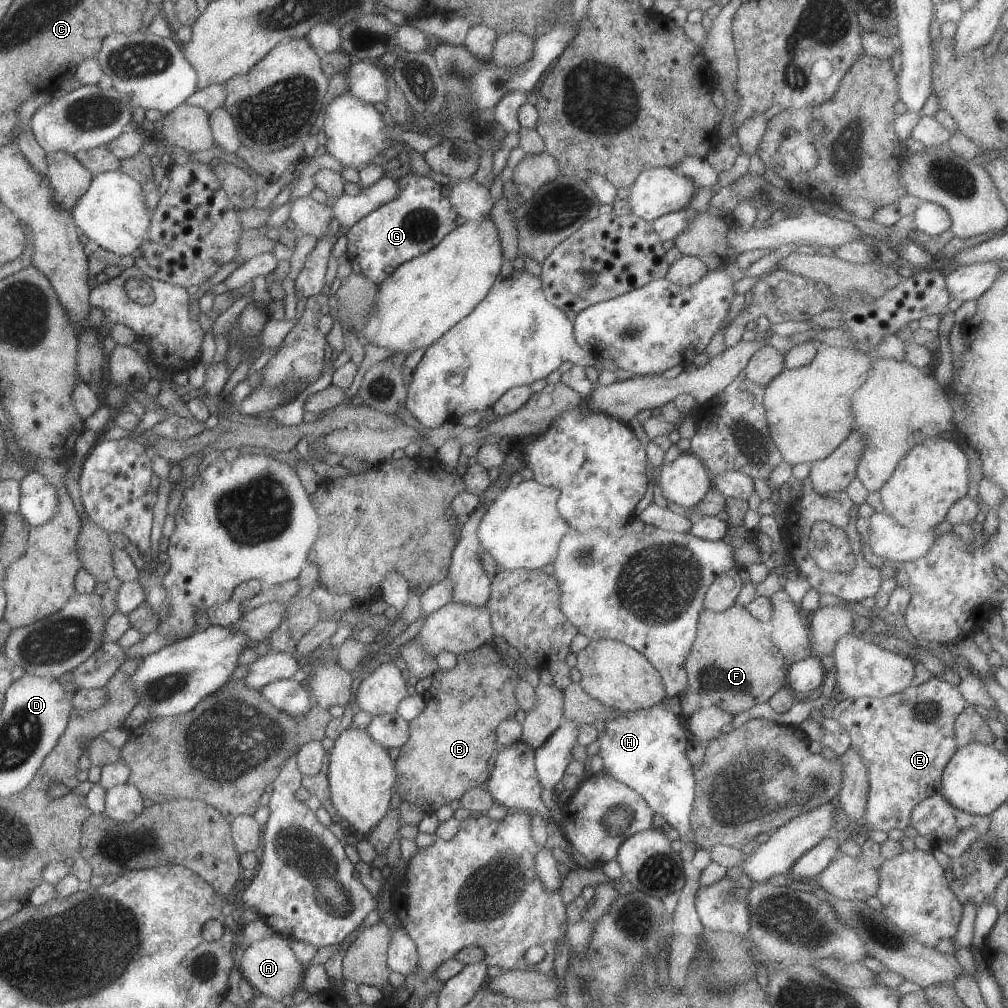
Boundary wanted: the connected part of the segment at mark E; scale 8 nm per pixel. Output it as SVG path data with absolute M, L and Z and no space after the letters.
M931 675L925 682L917 686L907 686L905 690L889 694L885 698L843 698L829 709L827 714L849 734L851 748L857 750L861 762L867 768L868 794L861 830L886 833L893 828L903 830L909 825L913 807L941 790L943 767L957 748L953 732L955 718L966 706L967 702L961 696L958 686Z

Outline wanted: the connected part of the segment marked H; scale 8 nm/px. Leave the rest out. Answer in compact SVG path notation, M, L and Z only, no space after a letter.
M657 703L651 708L619 714L615 720L604 722L604 729L596 738L599 746L597 754L602 762L600 769L629 786L654 813L661 814L667 824L677 830L683 846L689 846L692 851L698 850L690 826L695 779L685 755L692 741L683 715Z

